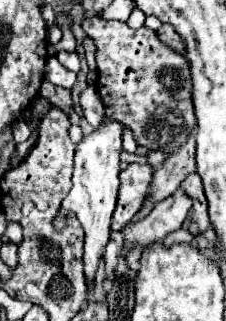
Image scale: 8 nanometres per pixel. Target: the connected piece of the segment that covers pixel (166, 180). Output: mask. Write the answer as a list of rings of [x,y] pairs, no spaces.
[[[189,136],[187,142],[179,148],[179,152],[167,156],[163,166],[159,166],[155,170],[155,184],[151,186],[151,196],[149,196],[147,204],[135,214],[133,220],[145,218],[145,214],[159,200],[163,200],[169,194],[173,194],[179,188],[179,184],[183,182],[183,178],[187,178],[187,174],[191,174],[195,170],[197,170],[197,162],[195,162],[195,136]]]

